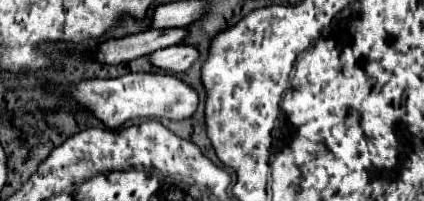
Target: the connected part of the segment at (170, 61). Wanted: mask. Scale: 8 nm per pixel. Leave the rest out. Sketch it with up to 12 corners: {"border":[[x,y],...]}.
{"border":[[193,46],[151,52],[155,70],[181,74],[197,60]]}

